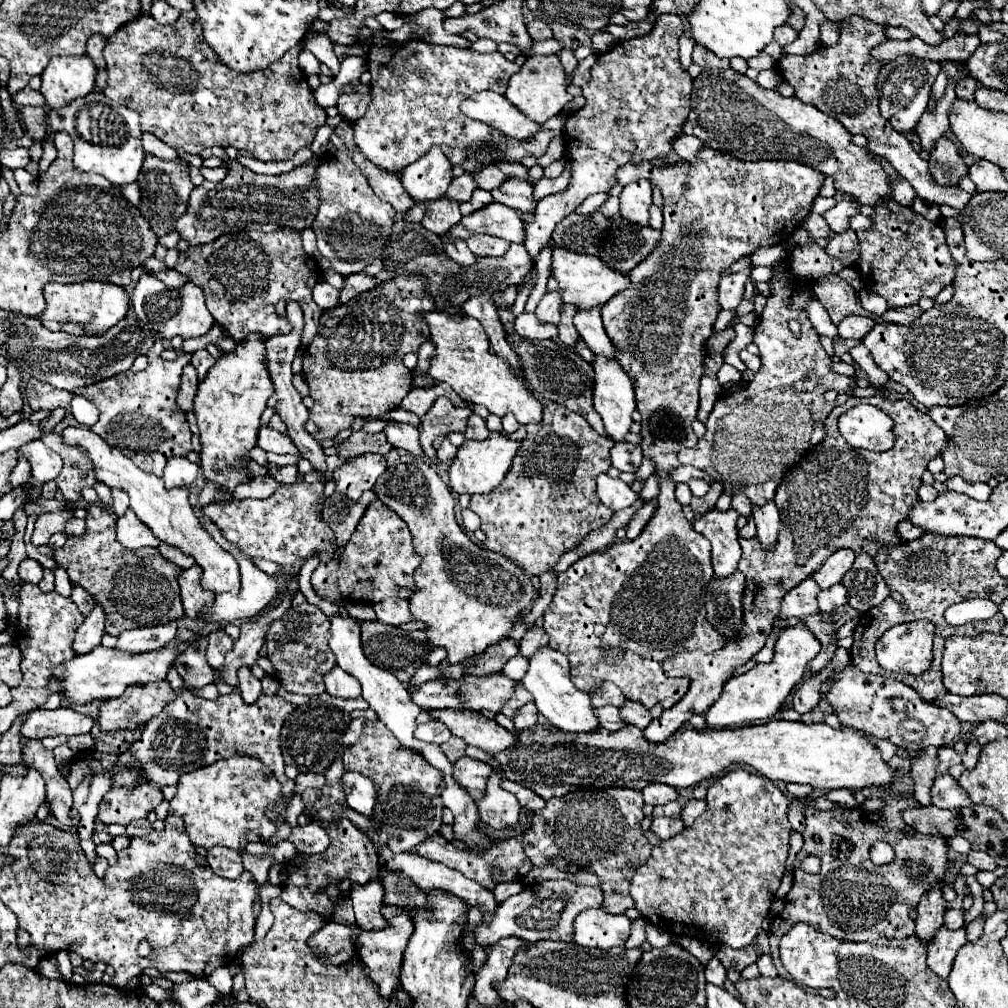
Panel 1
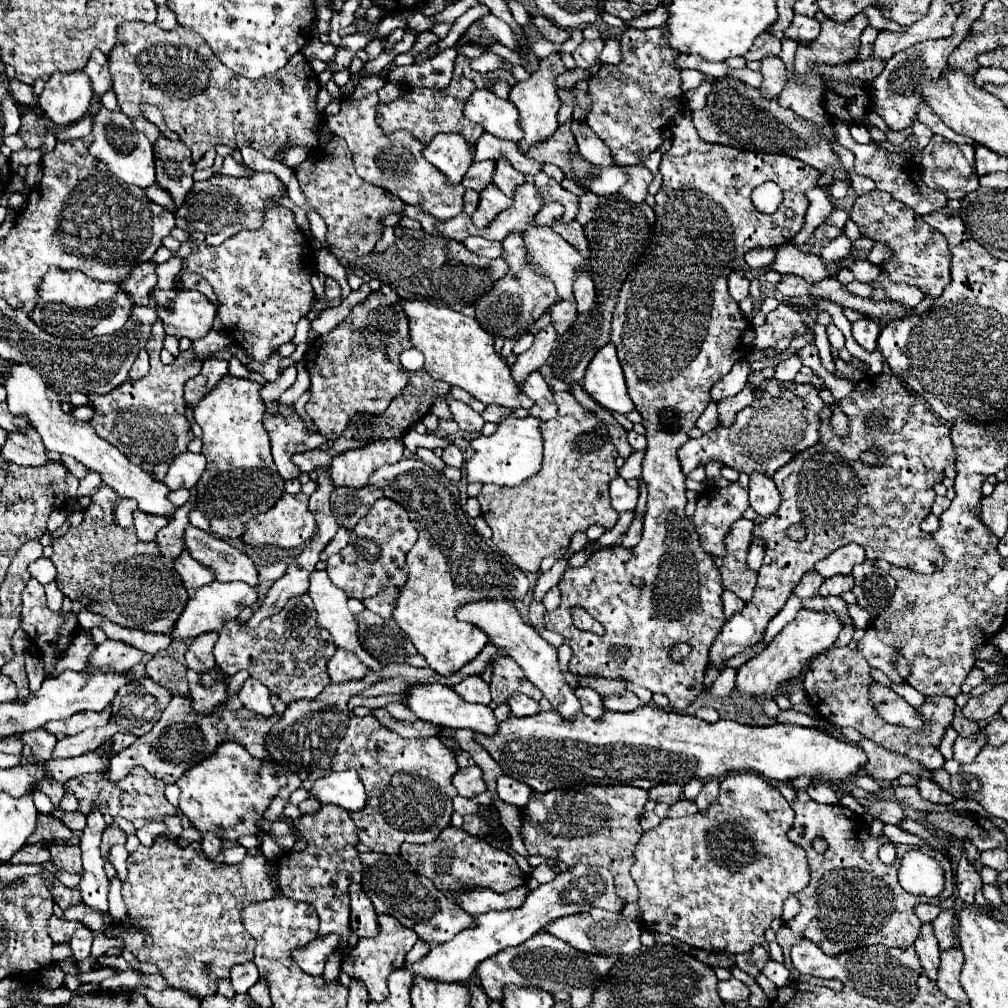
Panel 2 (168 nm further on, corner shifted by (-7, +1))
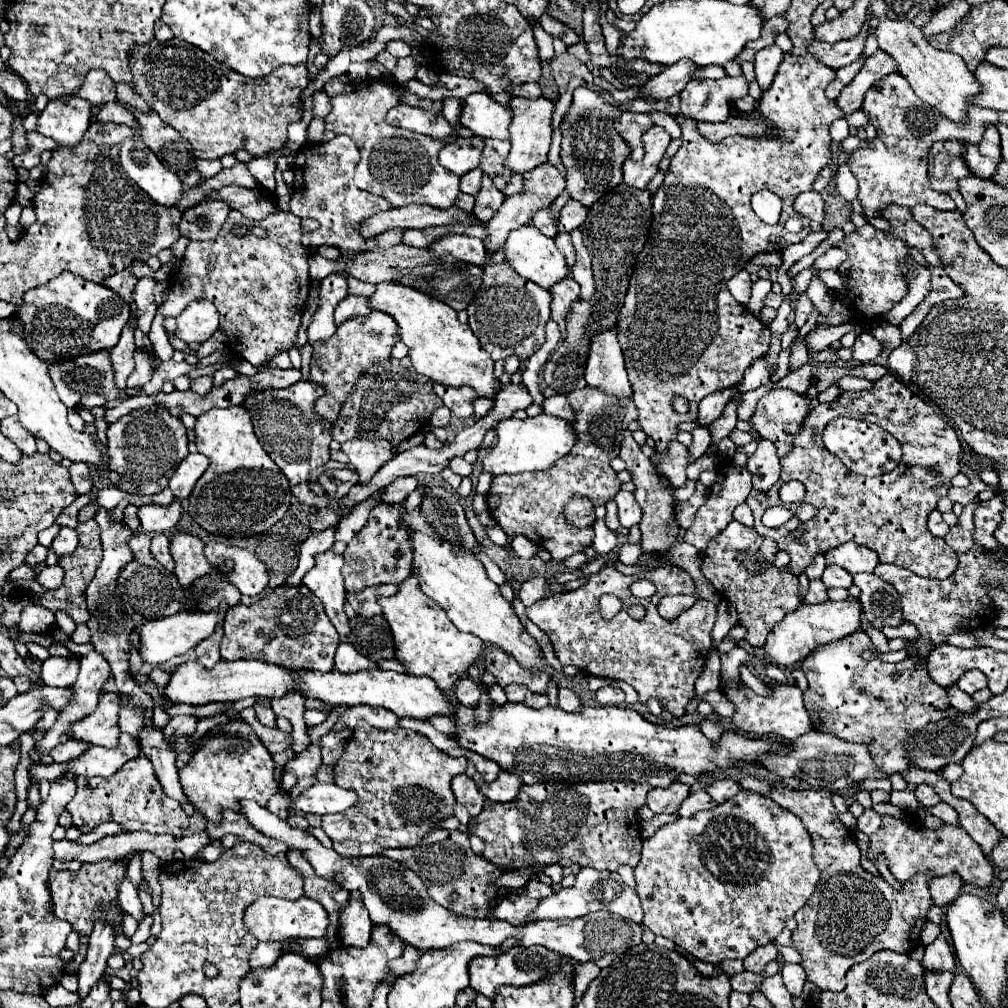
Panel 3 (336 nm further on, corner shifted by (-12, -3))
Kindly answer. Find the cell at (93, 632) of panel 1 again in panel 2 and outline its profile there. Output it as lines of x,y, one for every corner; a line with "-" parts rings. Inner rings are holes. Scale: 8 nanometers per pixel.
80,632
74,636
74,642
70,642
68,650
62,652
62,658
58,660
58,666
54,666
54,670
48,676
58,676
66,670
74,670
74,672
82,672
86,668
86,660
94,650
94,642
90,632

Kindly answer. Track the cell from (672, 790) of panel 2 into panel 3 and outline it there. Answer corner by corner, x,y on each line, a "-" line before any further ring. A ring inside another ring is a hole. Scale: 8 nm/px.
671,784
669,788
653,788
647,796
647,806
655,812
667,812
667,814
675,814
681,806
681,802
689,796
689,786
687,784

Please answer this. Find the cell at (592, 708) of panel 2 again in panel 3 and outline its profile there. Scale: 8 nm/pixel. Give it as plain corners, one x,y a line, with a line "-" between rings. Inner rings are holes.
559,688
559,708
567,712
579,712
583,708
583,700
577,692
569,688

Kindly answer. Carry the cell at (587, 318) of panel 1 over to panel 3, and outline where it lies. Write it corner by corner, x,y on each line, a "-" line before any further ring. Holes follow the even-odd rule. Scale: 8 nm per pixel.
579,228
571,232
571,240
573,240
575,252
577,252
577,262
571,268
571,276
581,286
581,298
589,300
595,294
595,282
593,282
593,270
591,270
591,256
589,256
589,252
587,252
583,240
581,240
581,230

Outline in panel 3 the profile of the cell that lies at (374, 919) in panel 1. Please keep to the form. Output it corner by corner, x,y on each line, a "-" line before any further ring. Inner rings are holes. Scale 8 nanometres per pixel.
355,890
351,892
351,902
347,910
343,910
343,942
347,942
347,946
363,948
371,940
371,930
373,922
367,914
361,894

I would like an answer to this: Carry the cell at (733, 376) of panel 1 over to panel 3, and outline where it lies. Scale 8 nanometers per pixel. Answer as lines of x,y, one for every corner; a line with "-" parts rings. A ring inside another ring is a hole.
731,386
731,388
721,388
721,390
715,390
713,394
705,396
701,402
699,402
699,424
711,424
713,420
717,420
723,412
723,408
733,400
733,396
737,394
737,388

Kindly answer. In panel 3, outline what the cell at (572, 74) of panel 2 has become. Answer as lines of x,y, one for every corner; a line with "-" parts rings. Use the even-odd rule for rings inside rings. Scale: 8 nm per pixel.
569,54
553,56
553,58
551,58
551,74
553,74
553,78
555,78
555,84
557,84
559,94
565,92
569,80
575,78
575,76
585,78
587,82
589,82
589,78
593,78
591,72
587,70
587,66
585,66
581,60
569,56

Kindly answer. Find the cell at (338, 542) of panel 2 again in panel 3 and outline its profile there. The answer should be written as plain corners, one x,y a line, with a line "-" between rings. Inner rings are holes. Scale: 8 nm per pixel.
371,496
371,498
367,498
363,504
359,504
359,506
355,506
355,510
349,514
349,516
345,516
339,524
337,524
337,532
335,532
335,540
337,542
349,542
365,524
367,524
367,518
369,518
369,512
371,512
371,508
373,506
377,506
379,504
379,500
377,500
377,496

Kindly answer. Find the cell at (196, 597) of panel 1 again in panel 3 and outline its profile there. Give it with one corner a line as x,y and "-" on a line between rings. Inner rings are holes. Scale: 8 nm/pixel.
191,534
171,536
171,556
175,560
175,574
183,588
189,588
195,580
211,574
211,564
203,558
205,542

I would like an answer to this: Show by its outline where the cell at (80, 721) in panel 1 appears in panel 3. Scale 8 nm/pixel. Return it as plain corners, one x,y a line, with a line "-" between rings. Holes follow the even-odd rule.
113,692
101,694
97,710
87,718
81,718
71,724
73,738
87,740
95,746
105,746
105,748
115,746
121,734
117,726
117,706
119,706
117,694

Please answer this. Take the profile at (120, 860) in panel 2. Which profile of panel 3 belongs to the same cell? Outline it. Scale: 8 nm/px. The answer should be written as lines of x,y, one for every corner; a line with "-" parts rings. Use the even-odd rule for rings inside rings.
125,876
123,882
121,882
121,886
119,886
119,904
135,920
141,920
143,918
143,908
141,908
139,896
137,896
137,888
129,880
129,876

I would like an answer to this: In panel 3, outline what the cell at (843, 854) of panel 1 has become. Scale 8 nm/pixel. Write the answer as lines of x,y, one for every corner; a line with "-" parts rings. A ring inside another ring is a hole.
779,786
773,788
769,798
801,818
813,842
813,860
821,872
821,880
807,900
807,906
795,914
797,928
791,936
791,946
803,958
801,966
805,968
807,980
821,990
841,992
847,986
845,972
877,950
893,950
899,954
915,950
927,912
935,906
929,894
929,882
935,874
919,872
901,882
901,890
895,890
881,874
869,874
861,866
861,852
853,832
833,824
837,810
831,804
829,790
791,790

